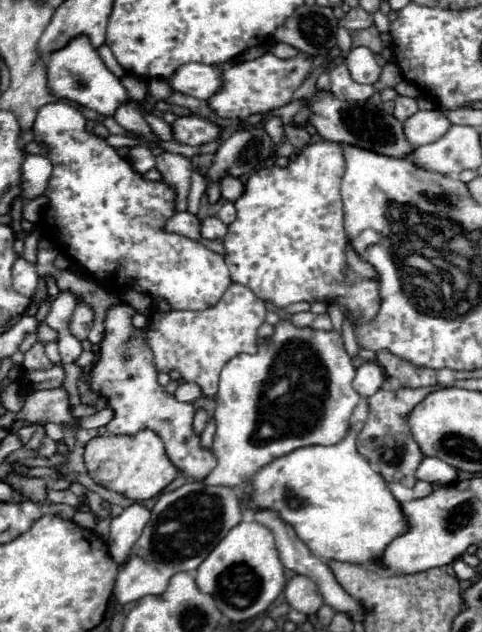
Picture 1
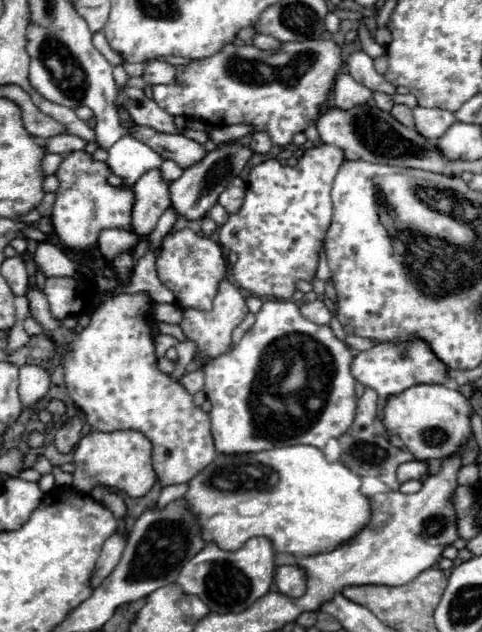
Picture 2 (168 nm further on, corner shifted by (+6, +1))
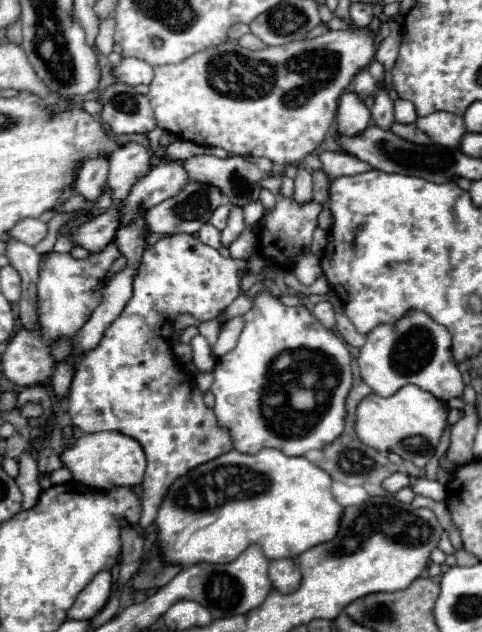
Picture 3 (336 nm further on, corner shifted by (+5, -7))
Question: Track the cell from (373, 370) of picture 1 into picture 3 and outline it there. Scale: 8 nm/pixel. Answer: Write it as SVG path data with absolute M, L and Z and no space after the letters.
M411 312L397 324L381 324L367 334L367 342L359 352L357 366L361 378L377 396L393 396L405 384L417 384L443 402L461 398L465 384L451 356L451 334L423 312Z

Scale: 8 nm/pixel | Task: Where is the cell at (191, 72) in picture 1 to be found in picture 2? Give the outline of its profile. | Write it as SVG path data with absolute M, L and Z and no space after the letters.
M150 60L146 62L146 70L142 76L148 84L172 84L176 80L174 66L164 60Z

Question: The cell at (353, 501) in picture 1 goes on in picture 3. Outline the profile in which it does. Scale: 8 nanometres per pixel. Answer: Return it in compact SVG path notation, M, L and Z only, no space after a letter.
M275 448L261 450L253 456L229 450L227 454L201 464L187 476L175 480L171 492L167 494L167 500L163 500L155 518L159 532L157 540L159 544L163 544L167 560L175 560L175 564L185 566L197 562L231 562L251 544L261 544L263 554L269 560L295 558L321 542L333 540L339 532L343 506L335 500L331 484L333 478L303 456L291 458Z

